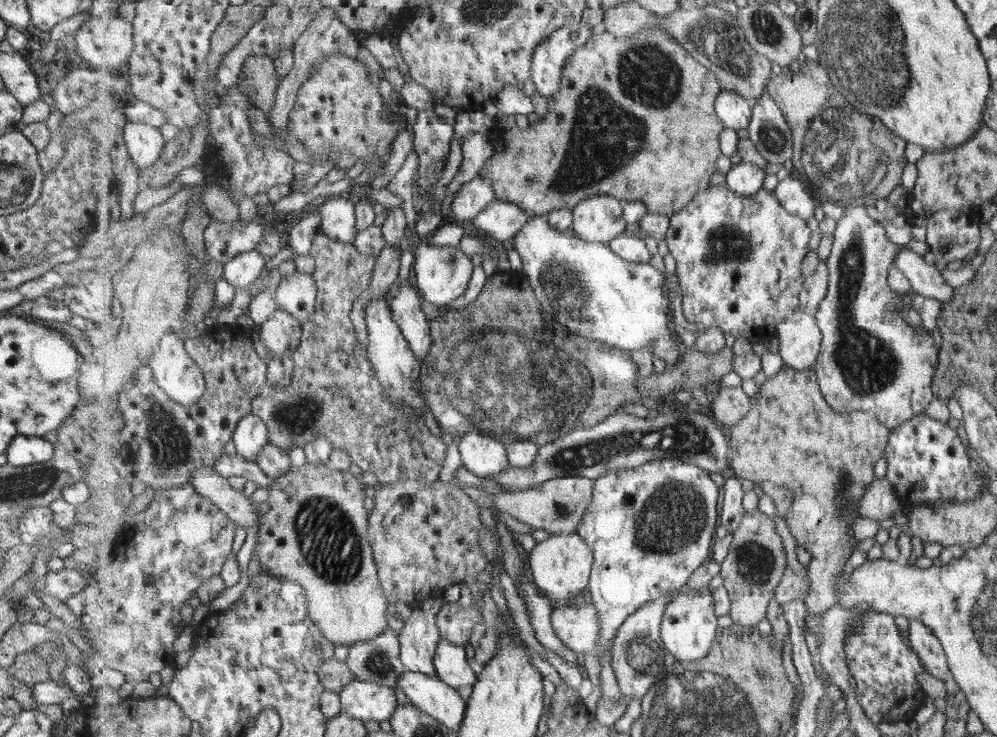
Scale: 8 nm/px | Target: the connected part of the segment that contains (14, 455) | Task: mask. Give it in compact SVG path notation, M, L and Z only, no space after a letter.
M15 436L5 450L7 465L23 467L29 464L40 464L53 456L53 446L35 436Z

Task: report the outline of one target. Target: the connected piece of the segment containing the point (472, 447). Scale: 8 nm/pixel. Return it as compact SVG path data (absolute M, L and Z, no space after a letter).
M483 433L462 436L457 452L462 466L476 477L494 479L510 466L504 442Z

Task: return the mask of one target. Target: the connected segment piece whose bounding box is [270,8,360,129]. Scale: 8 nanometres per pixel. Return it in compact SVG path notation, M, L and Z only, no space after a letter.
M325 8L315 15L315 21L309 25L307 31L298 38L298 42L294 46L295 62L290 73L283 78L283 81L277 88L275 94L275 102L270 111L271 124L277 128L287 128L290 112L295 108L297 103L297 91L303 87L303 82L310 79L311 73L314 71L316 64L324 58L331 56L332 52L344 52L351 58L357 58L357 50L359 50L360 39L339 20L339 16L330 8Z

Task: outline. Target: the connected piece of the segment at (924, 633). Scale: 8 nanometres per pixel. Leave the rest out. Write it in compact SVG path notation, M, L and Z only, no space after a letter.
M922 620L909 621L909 639L911 646L922 658L926 672L943 682L949 680L950 671L946 664L942 640Z

